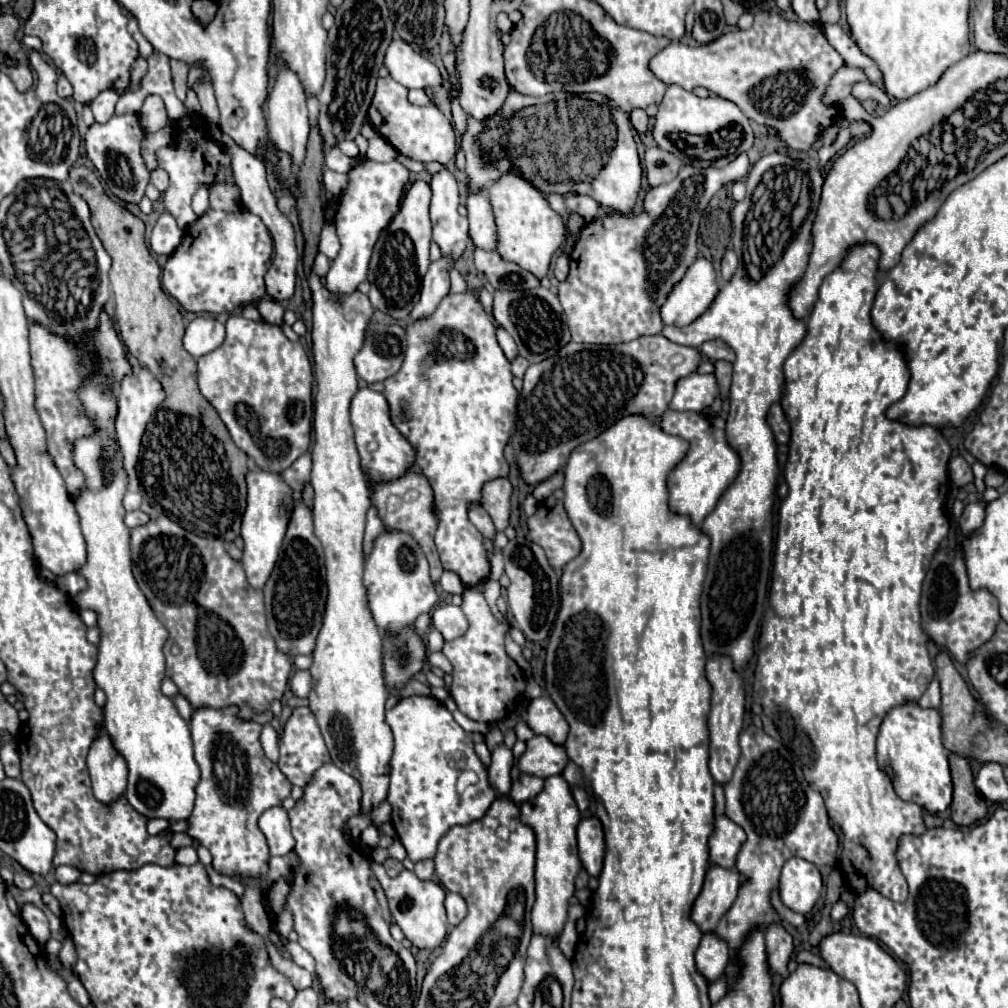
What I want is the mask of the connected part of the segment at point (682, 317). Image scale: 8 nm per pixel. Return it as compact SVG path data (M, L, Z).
M704 257L696 259L688 267L684 279L676 283L676 287L668 295L668 301L660 309L664 325L686 327L688 323L696 321L712 305L712 299L716 299L716 291L718 285L712 261Z

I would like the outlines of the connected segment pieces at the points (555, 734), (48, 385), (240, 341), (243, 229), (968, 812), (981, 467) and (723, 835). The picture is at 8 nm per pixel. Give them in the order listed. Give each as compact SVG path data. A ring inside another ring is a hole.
M548 695L530 701L526 721L536 735L546 735L554 743L564 743L568 737L568 721L560 715L560 709L548 699Z
M100 311L98 327L86 333L80 345L74 345L70 339L64 339L58 333L52 333L48 327L36 321L30 321L30 355L36 383L34 407L46 431L48 455L52 455L56 469L64 477L68 495L76 499L76 495L80 495L80 491L84 489L84 475L80 475L80 471L76 471L76 465L72 463L72 443L98 431L94 427L94 421L84 413L78 391L90 377L104 375L108 379L108 391L114 393L114 389L120 387L120 379L124 379L124 375L132 375L132 365L126 359L124 345L114 331L114 323L106 311Z
M230 315L224 343L198 359L200 393L218 411L232 441L260 469L282 473L310 447L312 365L300 343L286 339L280 327Z
M212 183L208 185L210 191L210 209L198 217L192 225L186 227L184 239L178 245L178 249L168 257L164 269L162 269L162 289L174 297L182 309L190 313L234 313L242 309L244 305L258 303L266 295L264 287L264 275L270 267L274 243L268 227L264 227L264 221L258 215L252 215L242 203L240 203L240 189L236 183Z
M950 753L950 769L954 783L954 799L952 799L952 821L960 827L968 827L988 815L986 799L974 787L974 769L968 759Z
M974 463L972 465L972 471L974 471L974 485L976 485L976 491L982 495L986 485L984 485L984 473L986 473L986 465L984 463Z
M726 815L716 817L714 833L708 839L712 863L726 867L726 869L734 869L738 851L744 845L744 841L746 841L746 833L742 827L732 823Z

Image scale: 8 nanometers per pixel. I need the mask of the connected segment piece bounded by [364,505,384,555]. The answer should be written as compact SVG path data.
M372 505L370 509L368 509L368 515L366 515L366 535L364 535L364 555L368 555L370 553L370 549L372 549L372 543L374 543L374 539L380 535L384 531L384 523L382 523L382 519L380 519L380 515L378 515L378 511L376 511L376 507Z

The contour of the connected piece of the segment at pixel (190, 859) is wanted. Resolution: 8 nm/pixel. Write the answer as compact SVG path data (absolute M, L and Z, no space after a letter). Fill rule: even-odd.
M194 847L178 849L178 853L176 853L176 863L178 863L178 865L194 865L194 863L198 863L196 849L194 849Z

